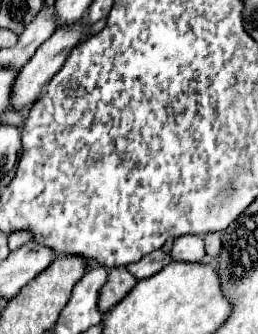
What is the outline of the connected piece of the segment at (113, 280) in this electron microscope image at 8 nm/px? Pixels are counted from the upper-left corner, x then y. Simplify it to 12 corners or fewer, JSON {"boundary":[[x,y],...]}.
{"boundary":[[127,268],[111,270],[99,296],[105,314],[137,284]]}

